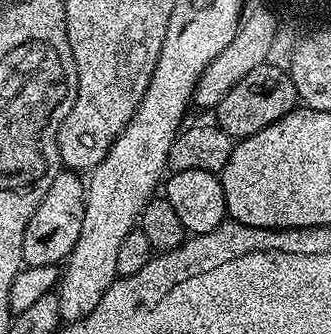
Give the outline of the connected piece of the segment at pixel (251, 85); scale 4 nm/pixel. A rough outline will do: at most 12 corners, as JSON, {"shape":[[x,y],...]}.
{"shape":[[255,67],[213,110],[232,140],[296,109],[290,73]]}

